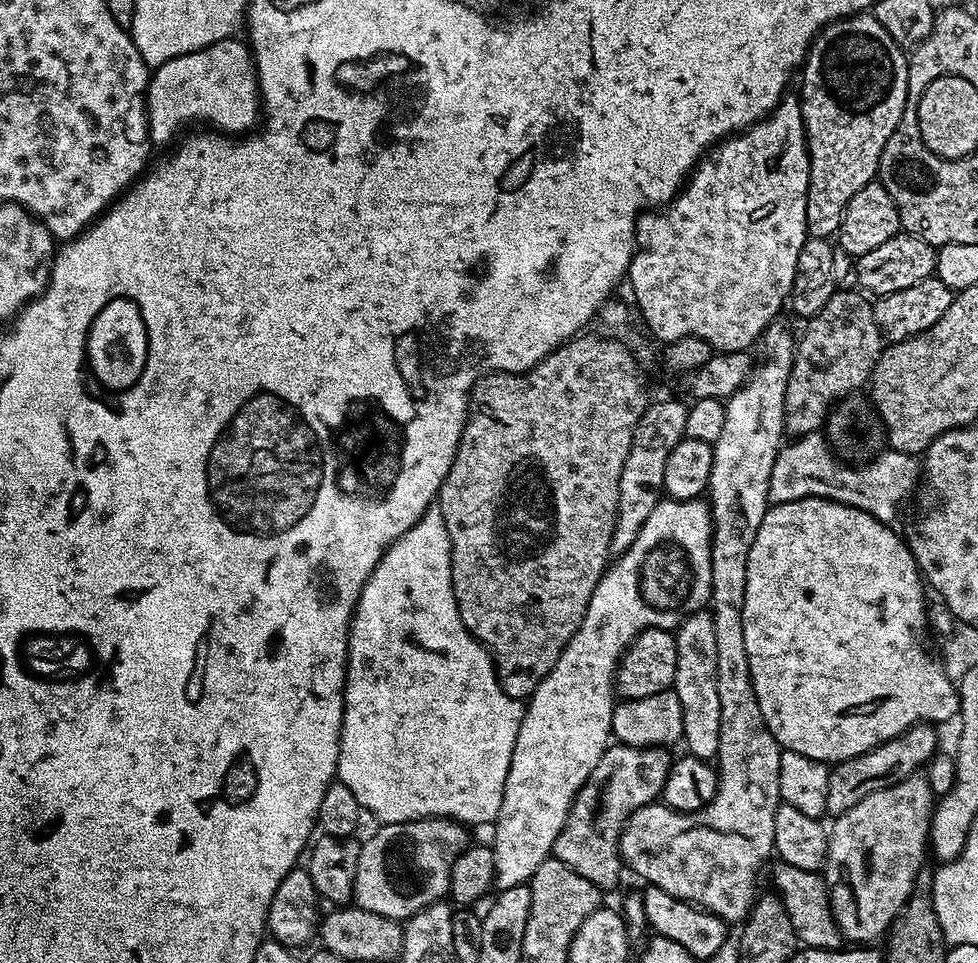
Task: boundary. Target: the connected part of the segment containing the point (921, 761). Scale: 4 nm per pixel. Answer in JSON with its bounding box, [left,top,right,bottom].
[828,722,936,817]

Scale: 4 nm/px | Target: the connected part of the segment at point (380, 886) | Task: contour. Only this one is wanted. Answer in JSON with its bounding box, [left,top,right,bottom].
[352,816,470,922]

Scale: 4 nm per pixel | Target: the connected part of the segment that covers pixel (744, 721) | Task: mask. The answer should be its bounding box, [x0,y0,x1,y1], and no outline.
[620,322,794,926]

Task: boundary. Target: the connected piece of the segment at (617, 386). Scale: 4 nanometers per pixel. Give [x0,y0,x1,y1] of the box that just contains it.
[438,334,650,701]

